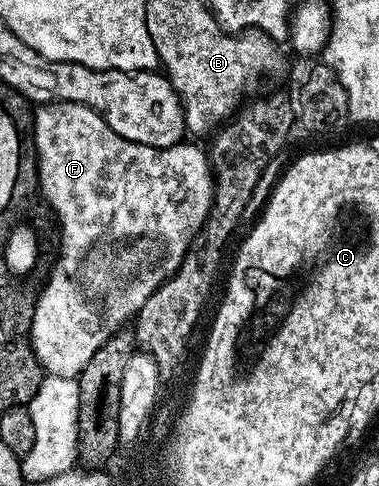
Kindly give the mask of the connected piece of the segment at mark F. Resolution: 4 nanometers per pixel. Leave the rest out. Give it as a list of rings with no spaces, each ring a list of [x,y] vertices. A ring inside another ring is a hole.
[[[45,102],[34,111],[34,116],[33,141],[37,178],[39,174],[39,186],[43,189],[48,204],[55,209],[55,214],[59,217],[59,230],[63,233],[63,239],[59,242],[59,259],[56,260],[39,298],[34,299],[35,315],[31,321],[31,347],[34,348],[37,360],[48,375],[57,378],[75,378],[83,371],[85,364],[93,360],[93,352],[97,352],[97,348],[101,348],[101,344],[105,344],[105,340],[112,338],[118,330],[124,329],[125,324],[130,323],[139,313],[141,304],[145,304],[145,300],[149,300],[149,296],[153,296],[153,292],[159,290],[159,285],[179,269],[193,236],[202,230],[203,223],[207,221],[211,204],[215,200],[215,180],[211,173],[208,155],[204,151],[202,154],[197,147],[187,146],[188,144],[170,146],[169,149],[162,150],[137,144],[133,140],[125,140],[125,136],[117,136],[117,132],[113,132],[113,128],[105,124],[105,120],[96,110],[80,102]]]

